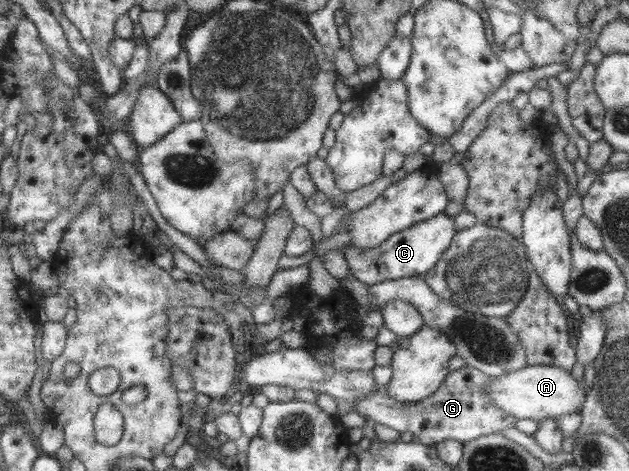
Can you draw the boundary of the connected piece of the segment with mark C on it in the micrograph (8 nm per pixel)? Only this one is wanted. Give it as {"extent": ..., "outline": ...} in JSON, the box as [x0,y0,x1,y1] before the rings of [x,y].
{"extent":[342,211,456,285],"outline":[[[441,211],[435,216],[429,216],[423,221],[410,225],[407,229],[392,233],[375,247],[360,250],[355,246],[345,246],[342,254],[353,277],[365,285],[373,285],[385,280],[421,276],[435,265],[435,262],[441,257],[442,251],[449,247],[456,234],[453,218]]]}

